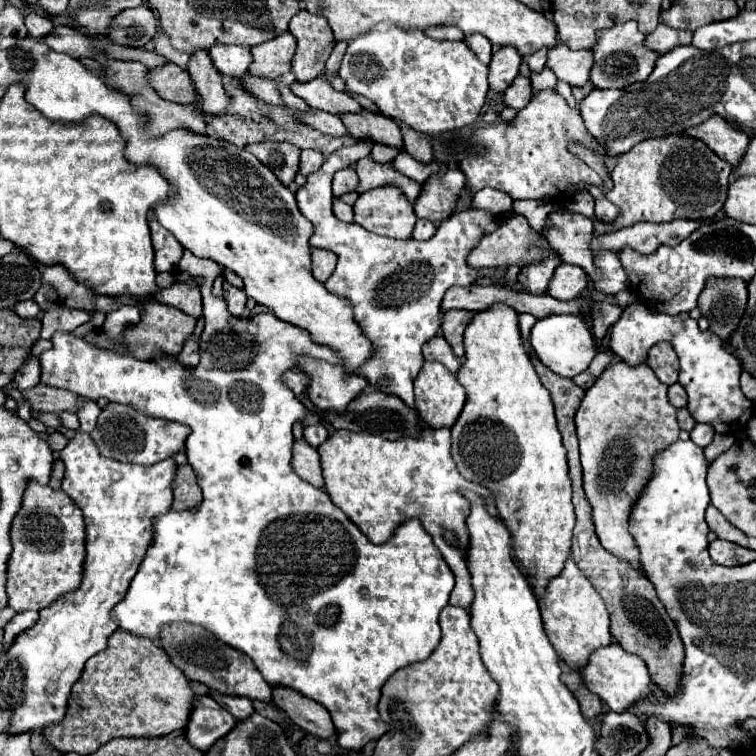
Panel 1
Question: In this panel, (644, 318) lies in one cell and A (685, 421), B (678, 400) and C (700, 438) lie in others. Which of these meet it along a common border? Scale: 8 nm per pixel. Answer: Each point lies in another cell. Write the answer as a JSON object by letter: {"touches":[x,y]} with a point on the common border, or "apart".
{"A":{"touches":[692,415]},"B":{"touches":[685,391]},"C":{"touches":[708,424]}}

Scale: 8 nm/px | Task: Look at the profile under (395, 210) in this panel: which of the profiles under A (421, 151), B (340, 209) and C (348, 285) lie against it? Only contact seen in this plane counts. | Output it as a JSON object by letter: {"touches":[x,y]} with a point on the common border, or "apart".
{"A":"apart","B":{"touches":[353,214]},"C":{"touches":[380,234]}}

